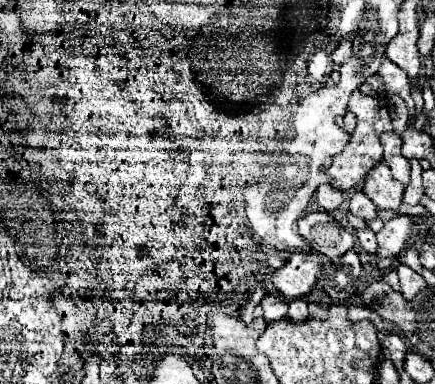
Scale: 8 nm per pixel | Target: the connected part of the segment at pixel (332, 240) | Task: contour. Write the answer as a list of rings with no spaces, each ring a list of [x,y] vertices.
[[[315,211],[299,219],[299,235],[313,251],[327,257],[343,255],[355,245],[355,235],[335,221],[327,211]]]

